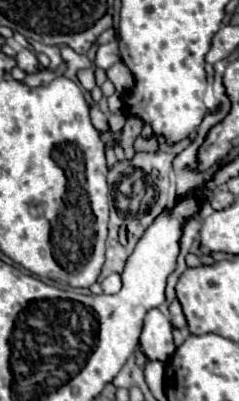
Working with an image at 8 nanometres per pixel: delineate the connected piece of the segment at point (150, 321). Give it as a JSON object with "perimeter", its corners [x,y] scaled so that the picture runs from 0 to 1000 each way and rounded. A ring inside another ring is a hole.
{"perimeter":[[[661,768],[628,773],[603,793],[586,863],[628,898],[669,903],[703,903],[736,873],[720,848],[720,808]]]}

